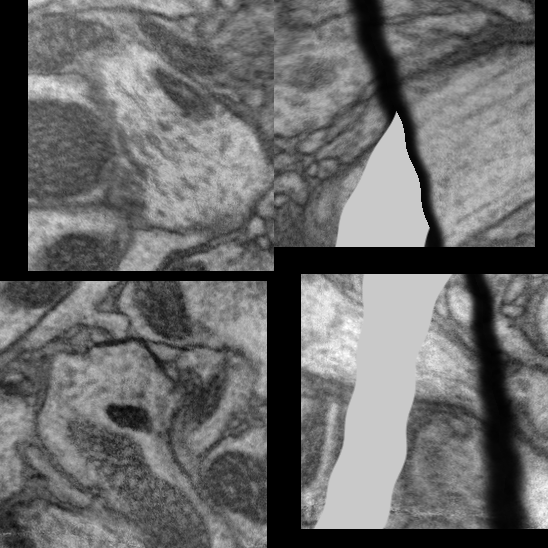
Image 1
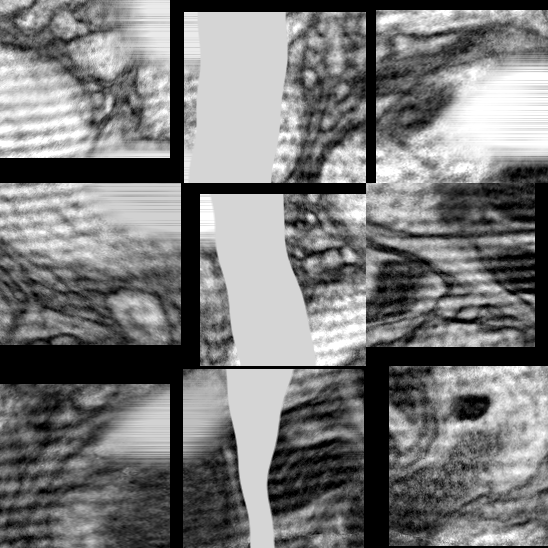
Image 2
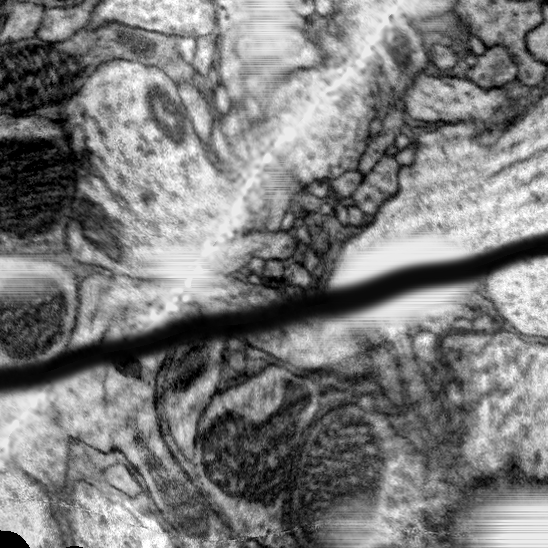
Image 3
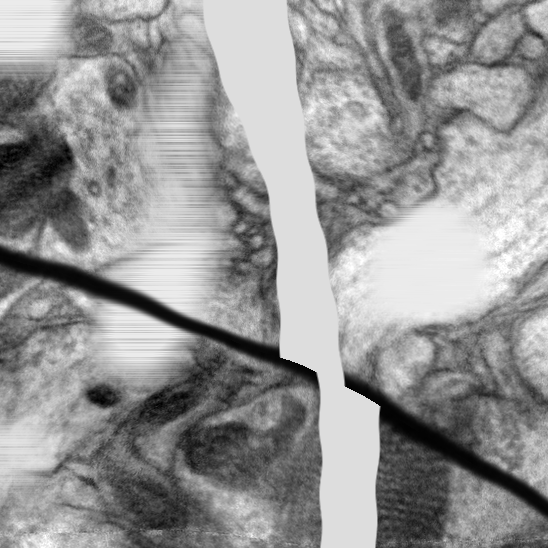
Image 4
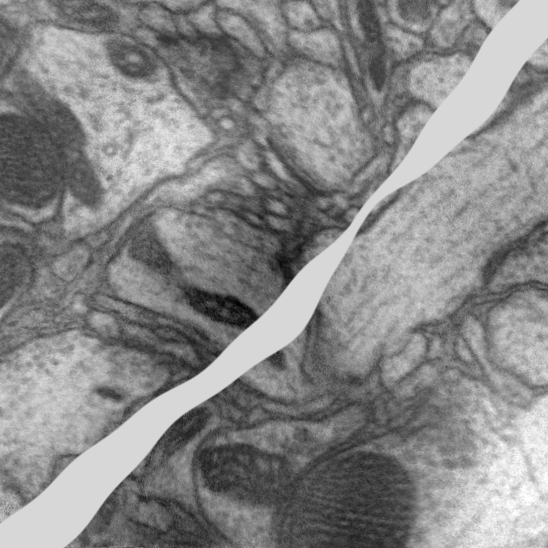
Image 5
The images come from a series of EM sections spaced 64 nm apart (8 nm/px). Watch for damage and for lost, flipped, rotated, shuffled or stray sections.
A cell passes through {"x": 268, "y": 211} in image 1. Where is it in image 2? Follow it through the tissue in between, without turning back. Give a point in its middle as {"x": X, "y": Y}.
{"x": 325, "y": 222}

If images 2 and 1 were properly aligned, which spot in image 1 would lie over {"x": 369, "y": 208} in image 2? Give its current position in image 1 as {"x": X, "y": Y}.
{"x": 202, "y": 205}

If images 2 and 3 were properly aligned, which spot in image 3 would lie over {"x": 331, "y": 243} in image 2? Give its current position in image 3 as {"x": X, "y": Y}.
{"x": 271, "y": 253}

